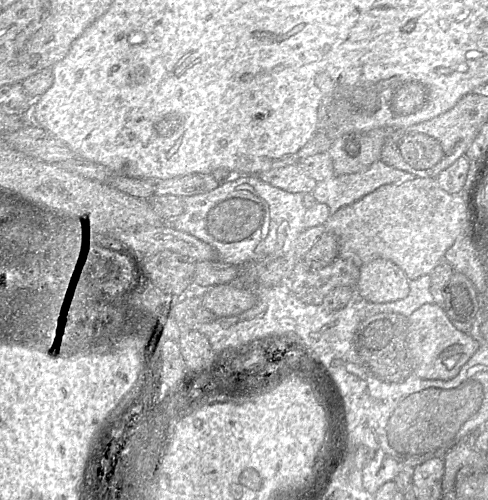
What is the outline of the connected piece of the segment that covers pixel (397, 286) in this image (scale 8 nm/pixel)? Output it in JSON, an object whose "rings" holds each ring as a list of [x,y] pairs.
{"rings":[[[374,259],[361,265],[356,295],[373,303],[388,303],[404,299],[410,291],[409,279],[394,262]]]}

